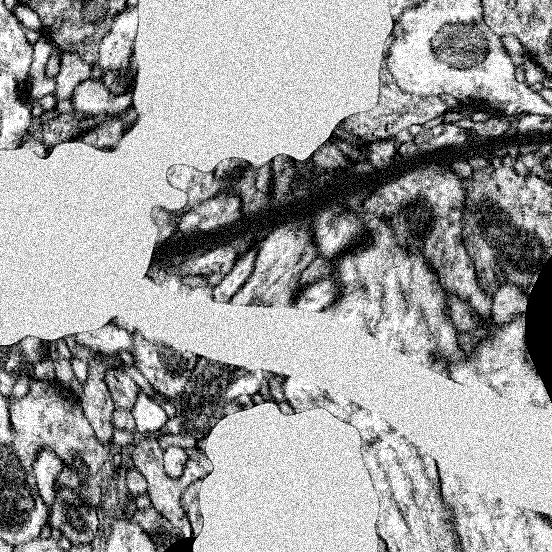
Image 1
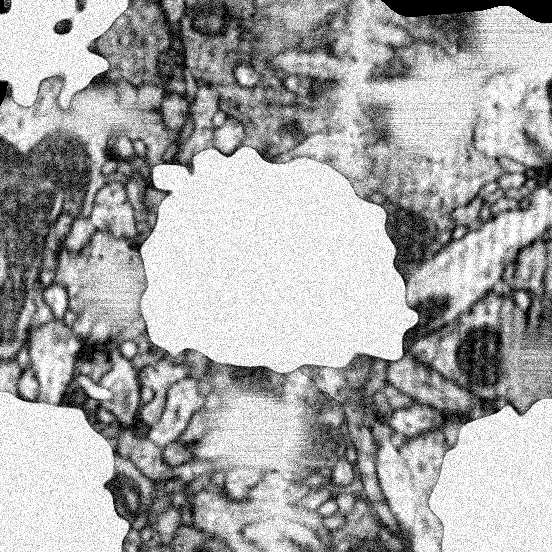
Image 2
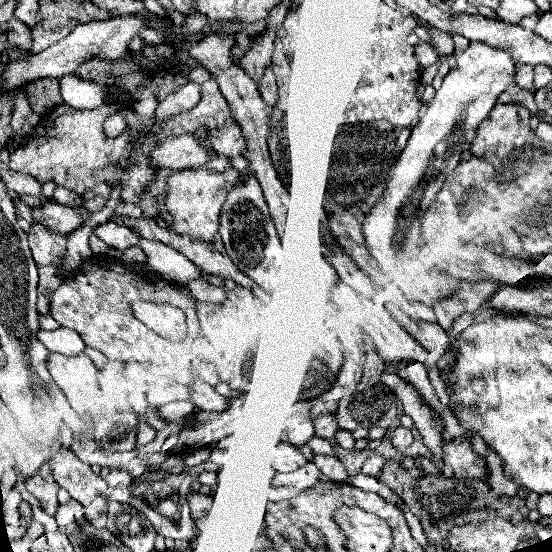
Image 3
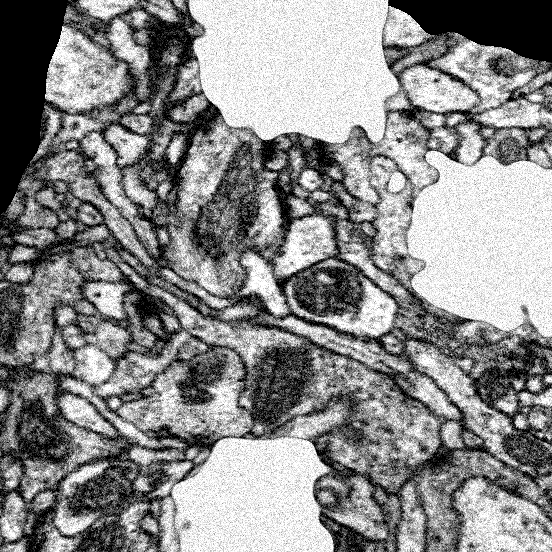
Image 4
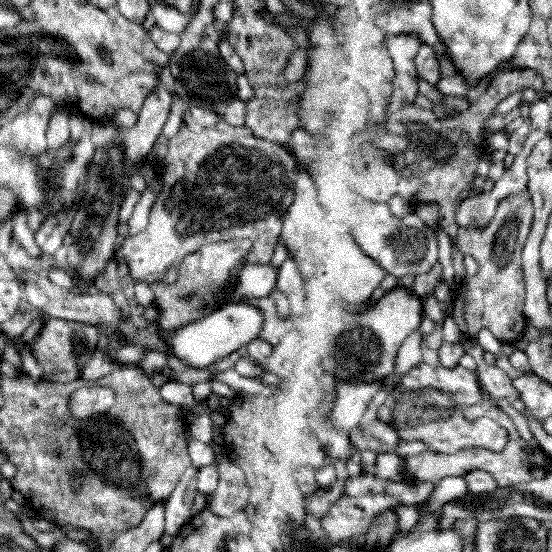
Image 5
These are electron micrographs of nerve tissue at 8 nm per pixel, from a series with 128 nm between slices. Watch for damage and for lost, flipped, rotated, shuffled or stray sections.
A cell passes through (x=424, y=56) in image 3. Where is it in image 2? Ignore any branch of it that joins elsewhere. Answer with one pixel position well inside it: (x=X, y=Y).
(x=513, y=180)

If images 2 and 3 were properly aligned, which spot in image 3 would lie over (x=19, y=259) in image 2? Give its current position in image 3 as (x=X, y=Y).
(x=20, y=327)

